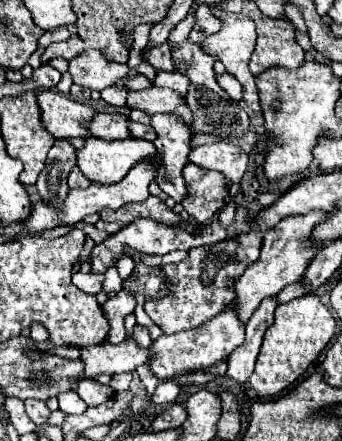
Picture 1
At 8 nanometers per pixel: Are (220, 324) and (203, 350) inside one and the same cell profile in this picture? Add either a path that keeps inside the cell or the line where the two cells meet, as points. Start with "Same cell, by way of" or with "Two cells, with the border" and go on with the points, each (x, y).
Same cell, by way of (215, 339)

